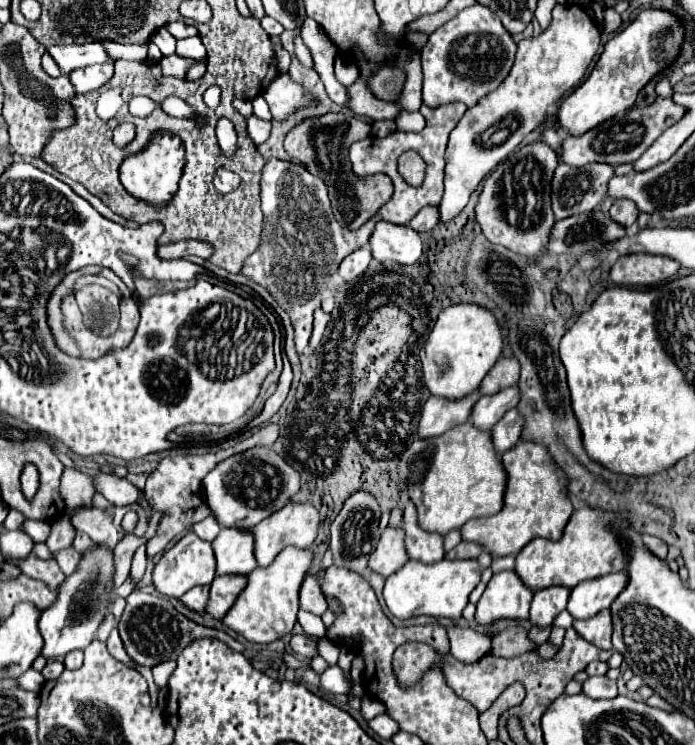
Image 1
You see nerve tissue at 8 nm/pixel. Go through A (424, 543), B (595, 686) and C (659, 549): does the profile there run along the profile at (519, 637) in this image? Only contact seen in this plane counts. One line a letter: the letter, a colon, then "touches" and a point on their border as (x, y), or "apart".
A: apart
B: apart
C: apart

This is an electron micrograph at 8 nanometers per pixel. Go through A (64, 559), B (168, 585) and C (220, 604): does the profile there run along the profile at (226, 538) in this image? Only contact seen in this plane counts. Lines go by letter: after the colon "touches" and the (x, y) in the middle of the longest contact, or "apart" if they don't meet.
A: apart
B: touches (214, 557)
C: touches (230, 575)

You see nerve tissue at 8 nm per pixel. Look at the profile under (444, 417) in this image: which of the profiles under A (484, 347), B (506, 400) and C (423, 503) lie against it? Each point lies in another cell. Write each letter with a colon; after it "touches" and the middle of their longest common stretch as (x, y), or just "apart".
A: touches (454, 400)
B: touches (472, 407)
C: touches (444, 432)

